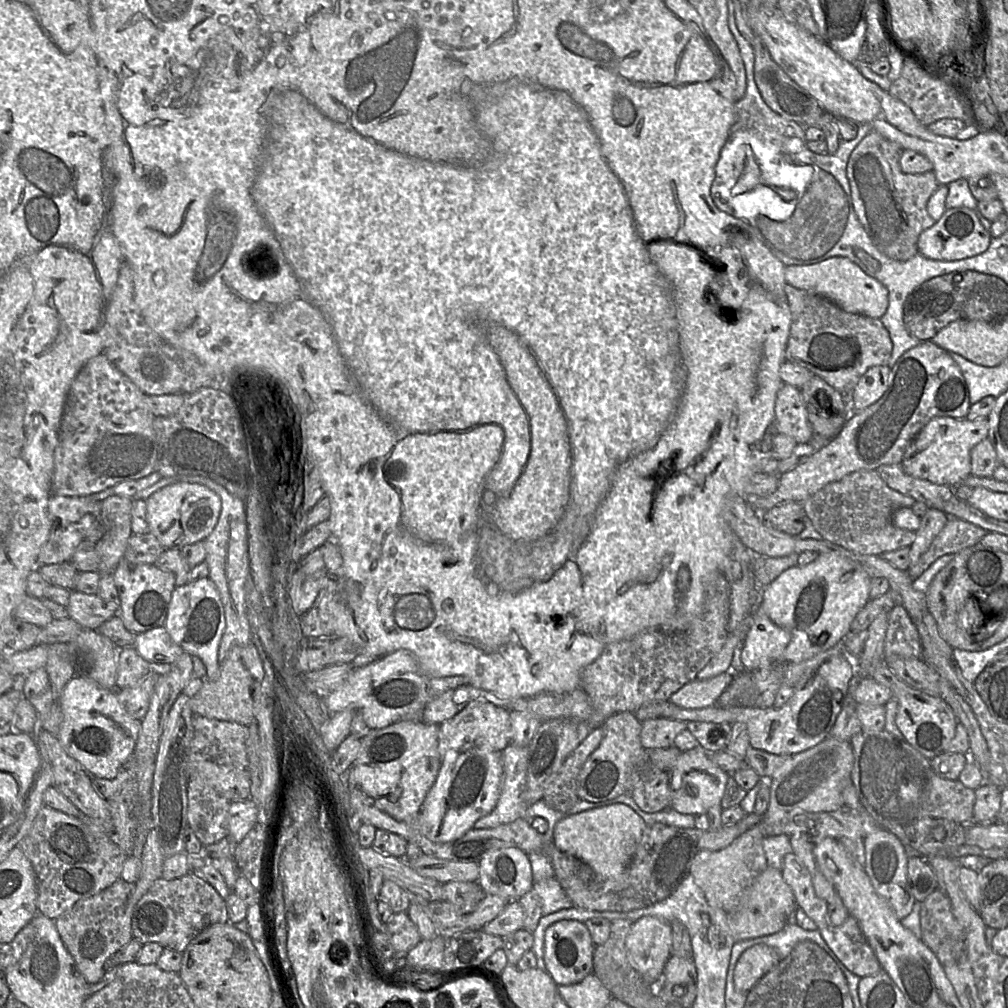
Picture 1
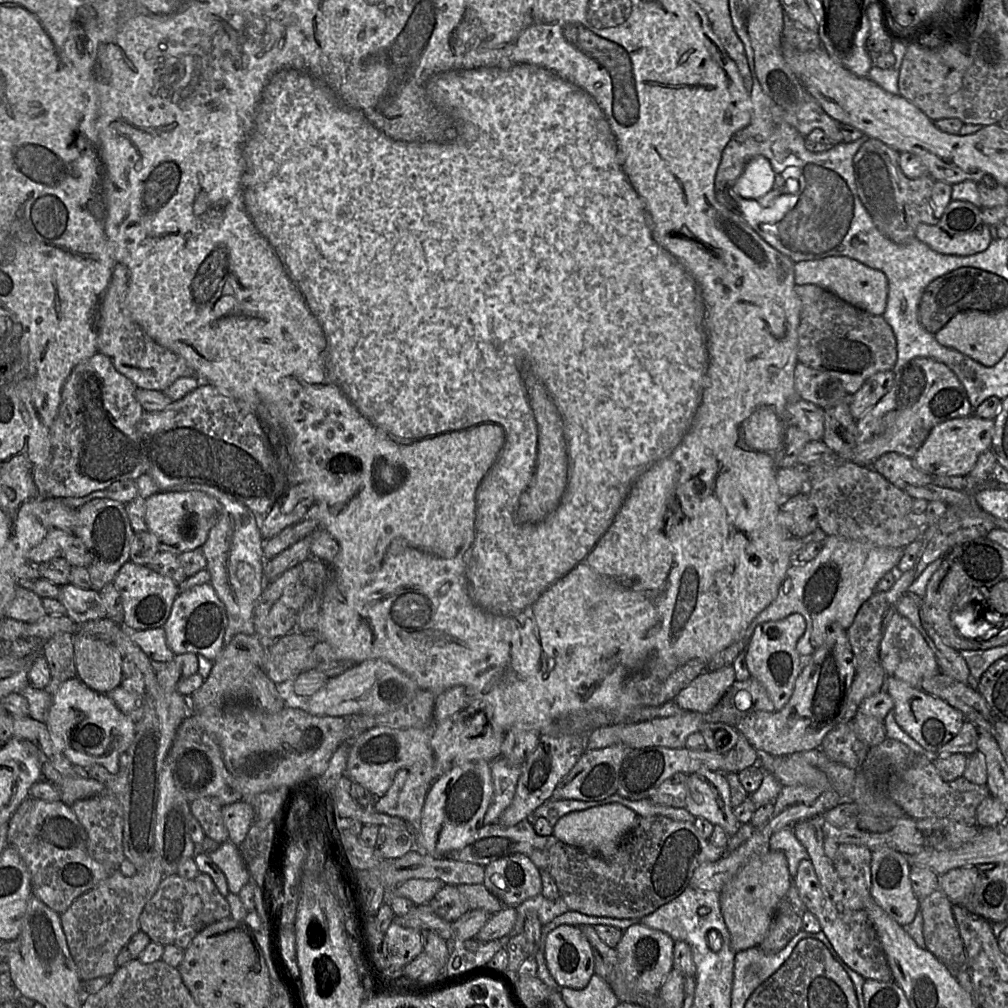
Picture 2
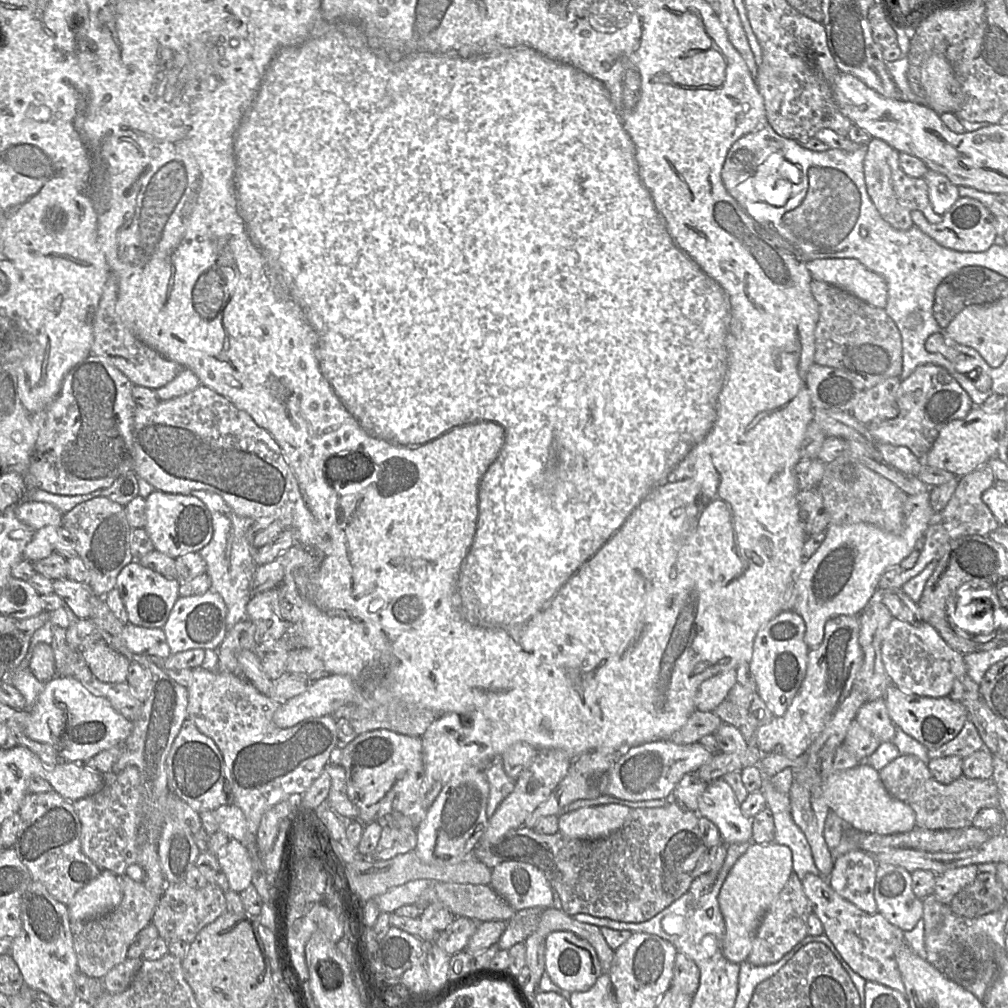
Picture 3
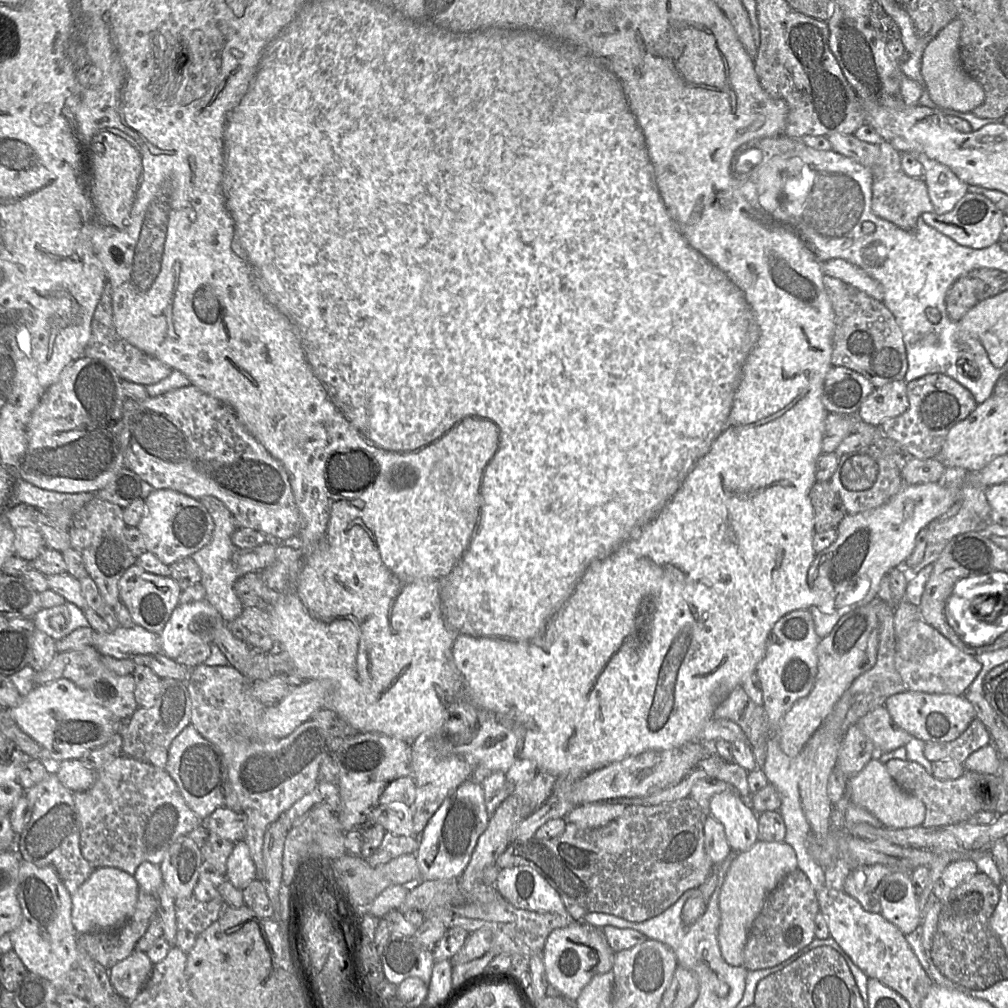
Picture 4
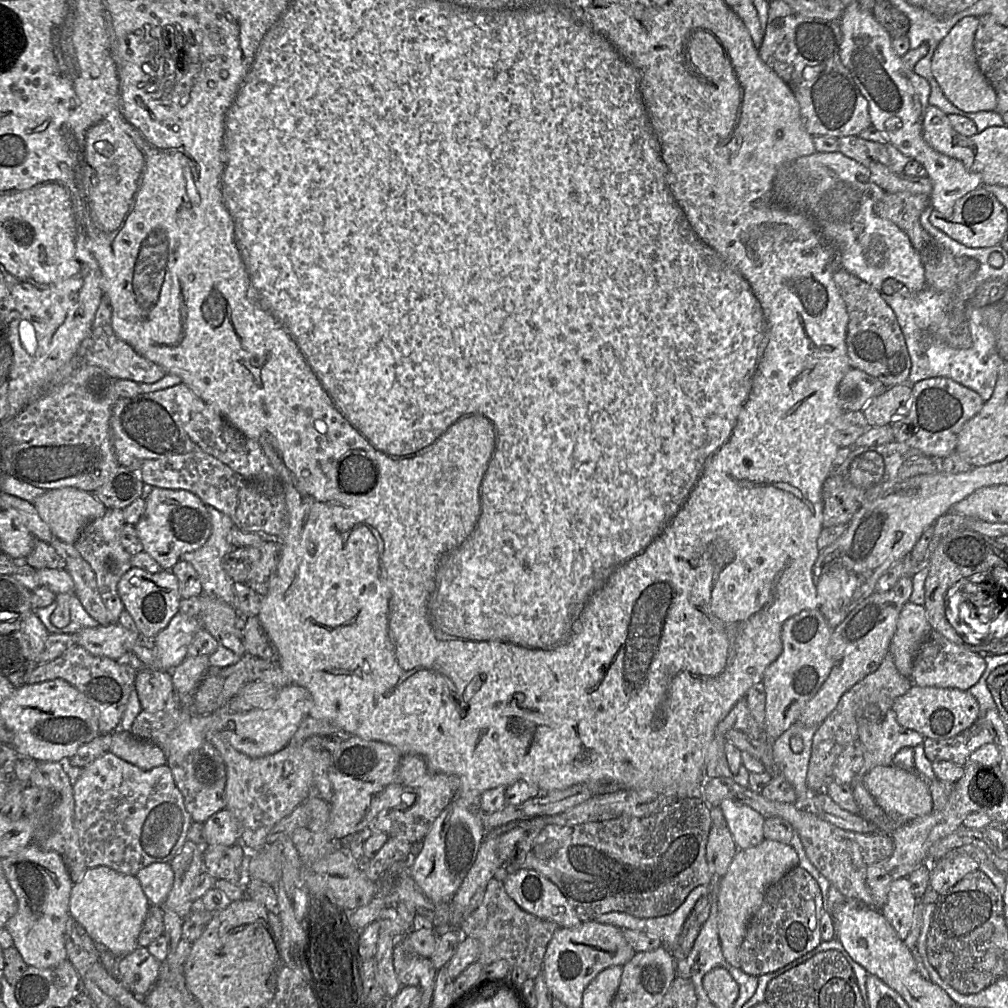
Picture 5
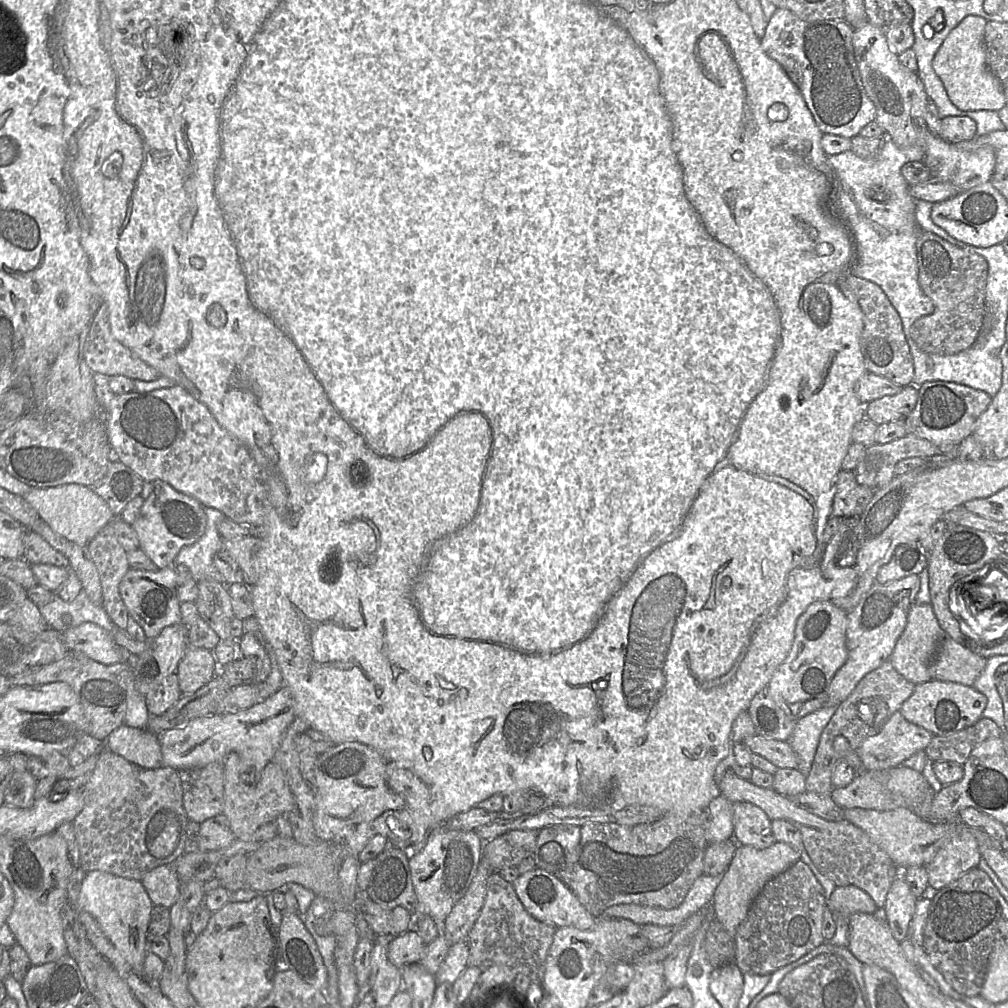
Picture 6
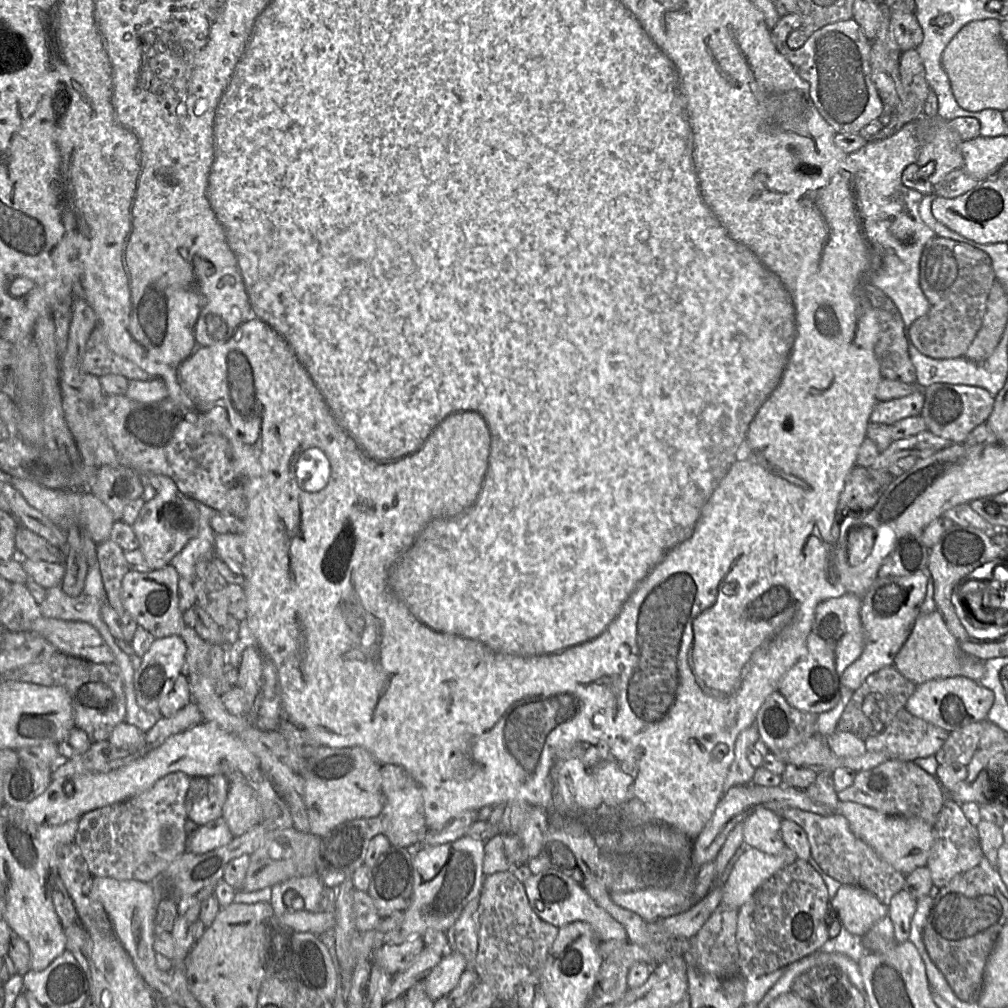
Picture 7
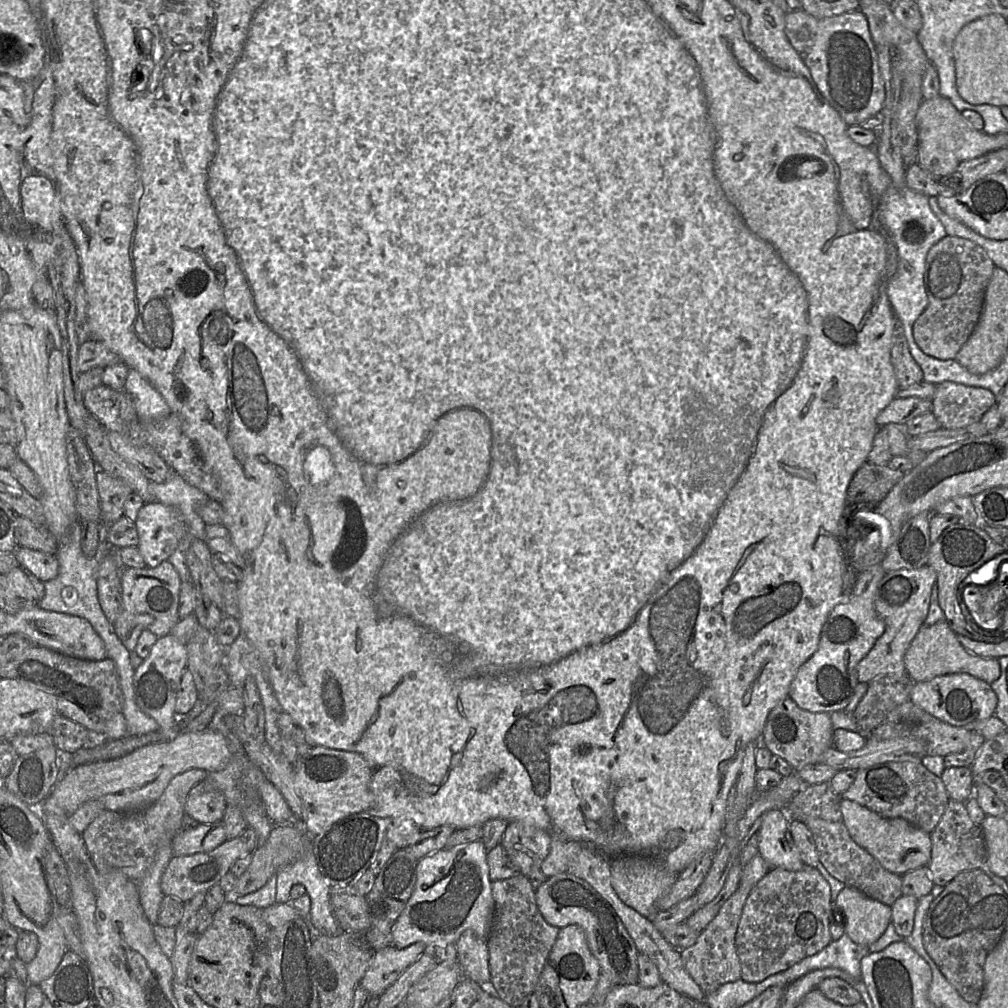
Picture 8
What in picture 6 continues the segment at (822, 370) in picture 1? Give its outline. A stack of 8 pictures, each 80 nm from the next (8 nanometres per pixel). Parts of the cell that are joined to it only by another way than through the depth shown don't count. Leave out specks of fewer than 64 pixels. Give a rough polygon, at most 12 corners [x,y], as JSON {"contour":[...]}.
{"contour":[[846,280],[863,313],[866,370],[903,387],[914,365],[898,312],[878,285]]}

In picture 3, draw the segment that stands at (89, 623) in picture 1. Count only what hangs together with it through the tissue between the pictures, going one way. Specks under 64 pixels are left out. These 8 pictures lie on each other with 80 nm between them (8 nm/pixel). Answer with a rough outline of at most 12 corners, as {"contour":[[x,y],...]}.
{"contour":[[66,577],[53,591],[78,619],[91,616],[88,584]]}

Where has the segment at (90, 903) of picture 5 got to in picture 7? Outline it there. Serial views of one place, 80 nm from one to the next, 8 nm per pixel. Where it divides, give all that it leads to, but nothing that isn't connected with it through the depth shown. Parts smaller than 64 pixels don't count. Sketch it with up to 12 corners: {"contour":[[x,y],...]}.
{"contour":[[94,877],[113,931],[148,986],[171,998],[155,963],[150,884]]}

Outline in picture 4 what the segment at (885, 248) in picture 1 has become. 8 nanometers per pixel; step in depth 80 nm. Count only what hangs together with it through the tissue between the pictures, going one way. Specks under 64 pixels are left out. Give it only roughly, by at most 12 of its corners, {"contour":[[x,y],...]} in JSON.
{"contour":[[882,142],[872,211],[903,230],[935,213],[922,178]]}

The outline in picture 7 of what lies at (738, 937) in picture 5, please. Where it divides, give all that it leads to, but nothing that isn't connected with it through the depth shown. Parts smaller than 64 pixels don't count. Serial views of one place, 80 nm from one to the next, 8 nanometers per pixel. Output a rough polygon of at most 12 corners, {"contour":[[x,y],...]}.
{"contour":[[747,847],[722,888],[739,910],[765,881],[797,859]]}

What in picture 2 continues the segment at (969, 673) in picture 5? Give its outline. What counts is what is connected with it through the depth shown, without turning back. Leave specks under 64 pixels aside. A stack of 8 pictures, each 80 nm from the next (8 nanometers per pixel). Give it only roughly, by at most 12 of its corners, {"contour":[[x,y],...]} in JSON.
{"contour":[[894,612],[880,644],[887,676],[920,688],[940,673],[934,652]]}

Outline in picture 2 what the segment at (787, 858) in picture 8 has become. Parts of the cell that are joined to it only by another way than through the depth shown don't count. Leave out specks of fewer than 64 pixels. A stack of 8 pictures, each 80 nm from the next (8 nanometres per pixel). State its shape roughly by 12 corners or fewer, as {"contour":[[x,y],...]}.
{"contour":[[726,774],[687,775],[685,809],[729,837],[733,813]]}

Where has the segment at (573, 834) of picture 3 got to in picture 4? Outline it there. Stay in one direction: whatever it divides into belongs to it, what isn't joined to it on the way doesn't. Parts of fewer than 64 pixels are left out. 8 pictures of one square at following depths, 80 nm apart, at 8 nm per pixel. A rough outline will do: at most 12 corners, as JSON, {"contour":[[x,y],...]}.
{"contour":[[624,804],[575,806],[563,818],[597,828],[619,817]]}

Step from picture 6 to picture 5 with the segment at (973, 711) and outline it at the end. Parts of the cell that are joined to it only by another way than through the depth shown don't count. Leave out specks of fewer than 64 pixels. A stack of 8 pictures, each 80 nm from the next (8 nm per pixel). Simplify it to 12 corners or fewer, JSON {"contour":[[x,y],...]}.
{"contour":[[913,685],[894,701],[902,727],[944,740],[979,718],[968,691]]}

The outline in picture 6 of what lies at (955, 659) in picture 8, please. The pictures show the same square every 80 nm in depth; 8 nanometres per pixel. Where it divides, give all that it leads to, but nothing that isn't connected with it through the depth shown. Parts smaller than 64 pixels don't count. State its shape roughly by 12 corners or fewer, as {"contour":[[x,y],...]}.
{"contour":[[913,604],[889,658],[914,685],[945,637],[930,604]]}

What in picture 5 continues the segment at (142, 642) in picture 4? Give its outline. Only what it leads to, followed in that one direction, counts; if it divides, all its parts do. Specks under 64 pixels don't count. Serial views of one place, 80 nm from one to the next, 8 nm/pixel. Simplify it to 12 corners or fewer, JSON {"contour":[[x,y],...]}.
{"contour":[[117,622],[81,629],[76,645],[116,660],[140,637]]}

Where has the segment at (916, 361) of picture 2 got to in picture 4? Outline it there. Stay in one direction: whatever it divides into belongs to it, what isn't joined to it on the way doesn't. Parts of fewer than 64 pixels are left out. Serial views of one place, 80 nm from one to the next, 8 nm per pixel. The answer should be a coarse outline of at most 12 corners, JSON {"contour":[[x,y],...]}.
{"contour":[[945,374],[907,383],[907,410],[879,426],[905,456],[935,458],[977,407]]}

